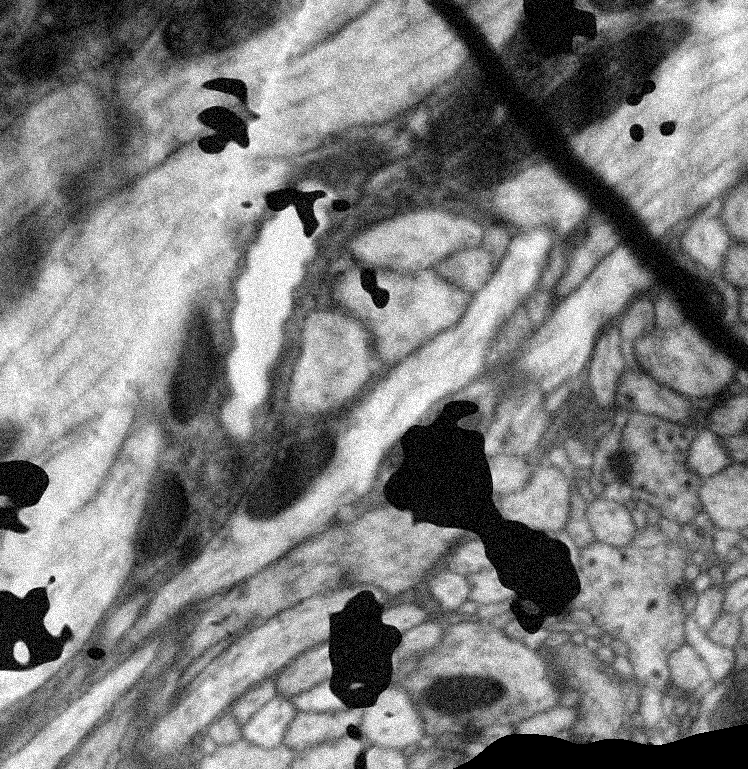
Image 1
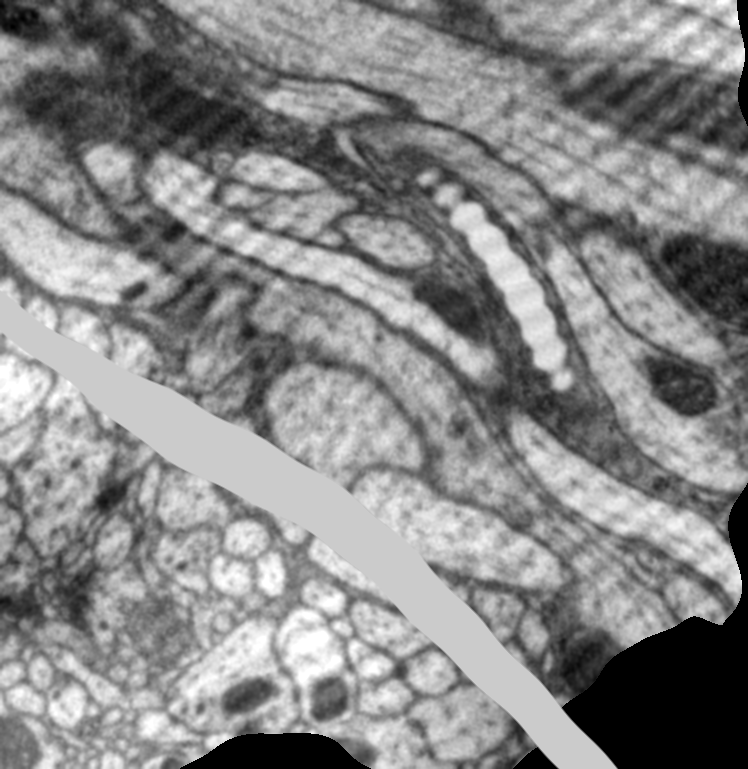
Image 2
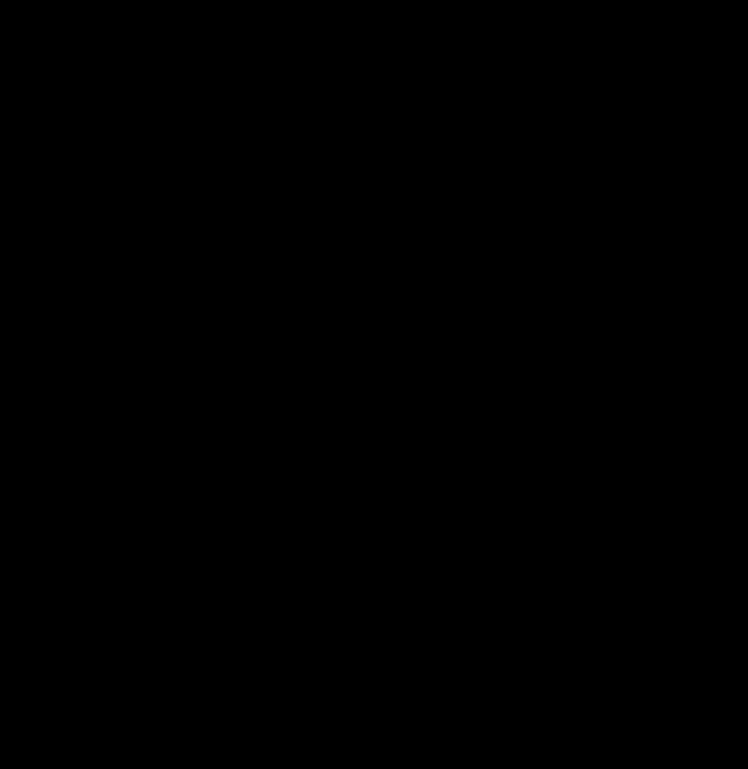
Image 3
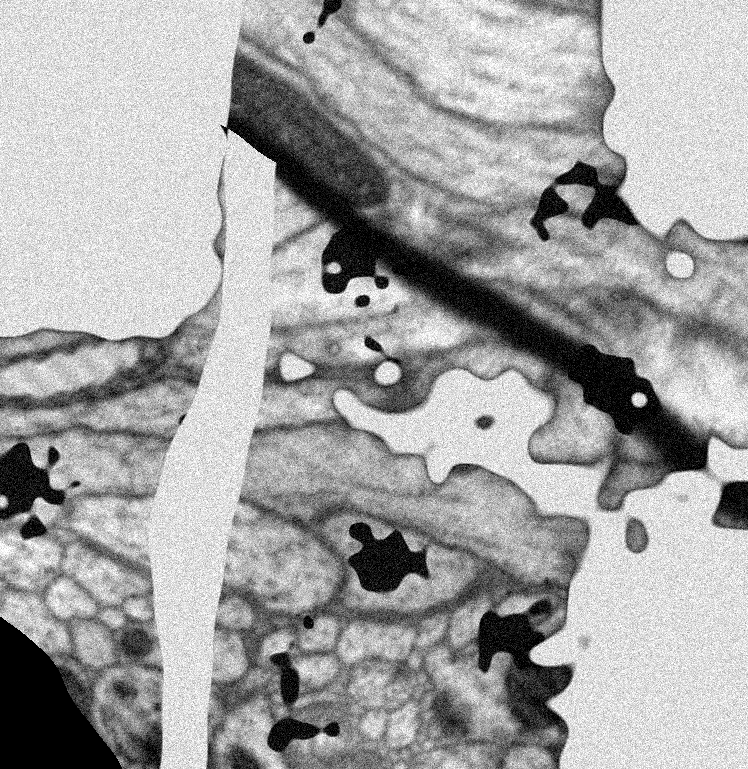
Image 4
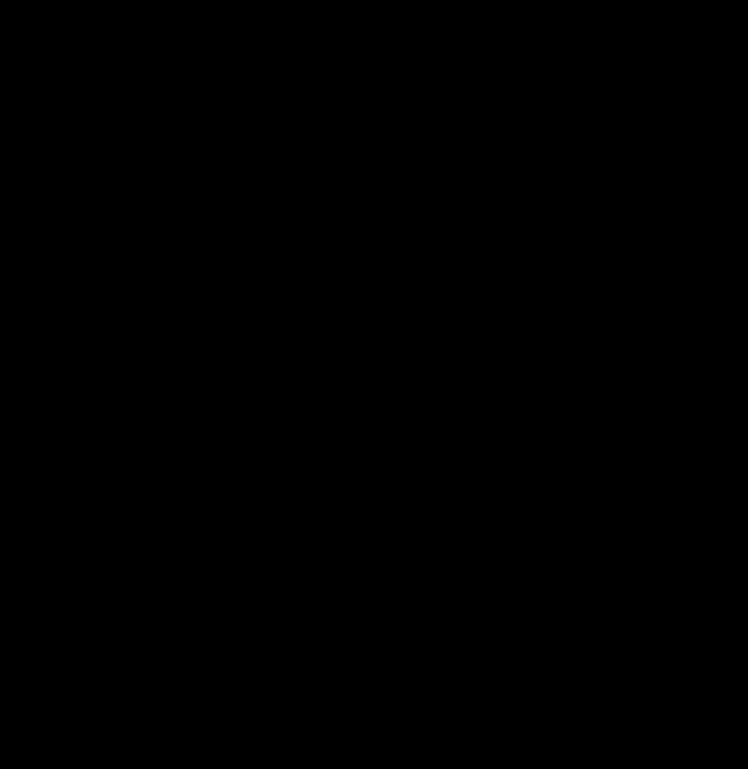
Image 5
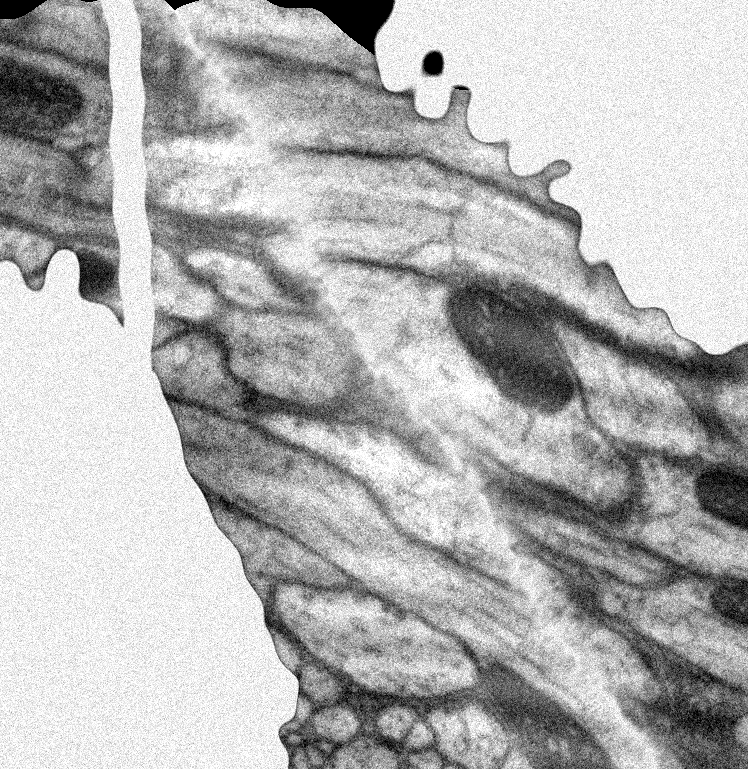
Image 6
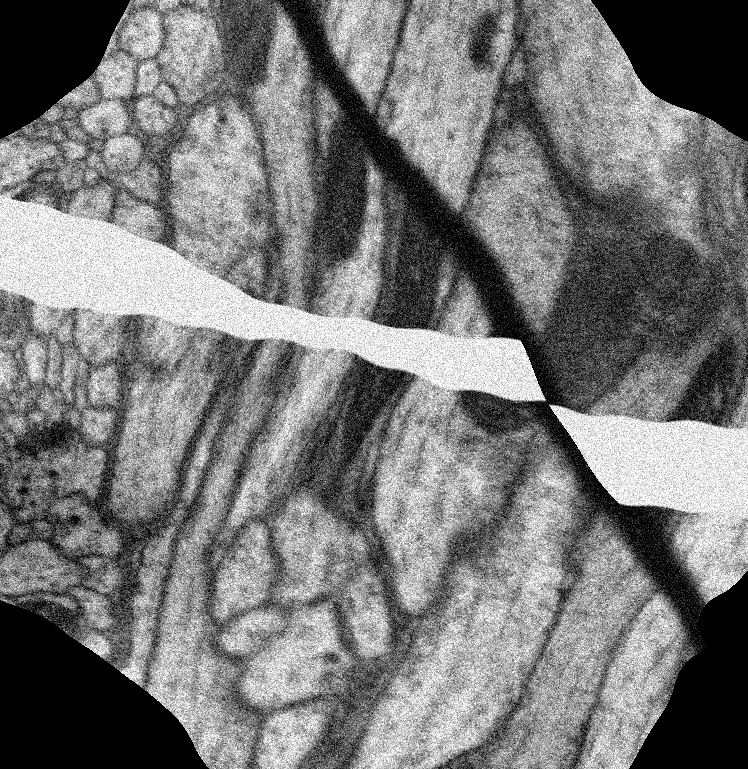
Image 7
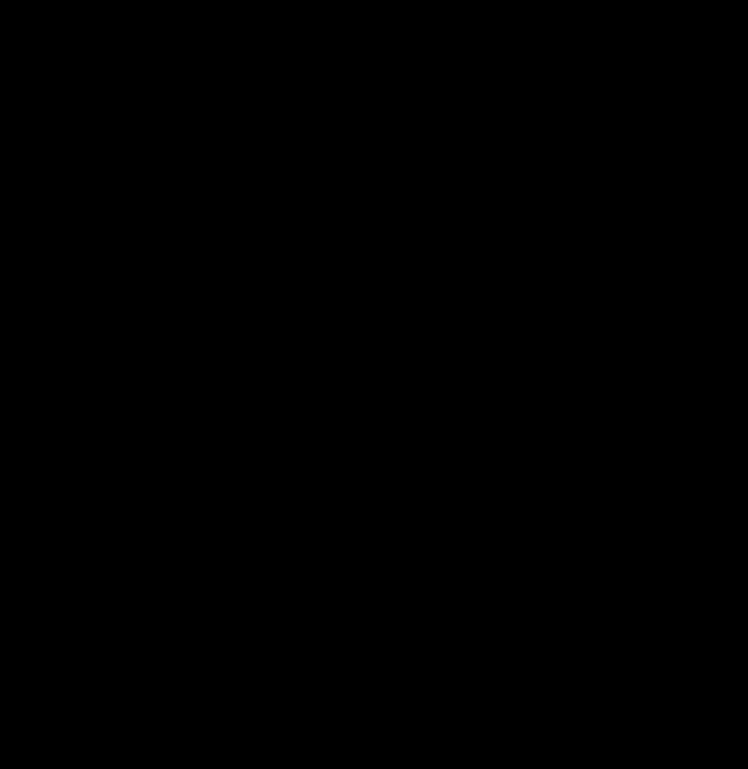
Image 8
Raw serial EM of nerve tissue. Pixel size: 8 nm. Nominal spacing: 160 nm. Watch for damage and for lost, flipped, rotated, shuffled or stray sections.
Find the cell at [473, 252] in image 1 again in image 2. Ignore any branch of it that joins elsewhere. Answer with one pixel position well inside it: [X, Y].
[238, 195]

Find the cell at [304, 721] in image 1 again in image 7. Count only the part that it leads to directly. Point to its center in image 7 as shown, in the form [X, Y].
[114, 74]

